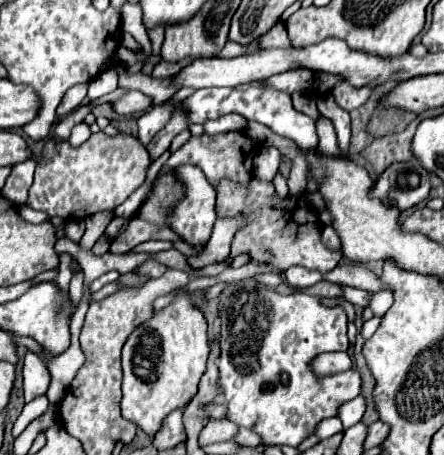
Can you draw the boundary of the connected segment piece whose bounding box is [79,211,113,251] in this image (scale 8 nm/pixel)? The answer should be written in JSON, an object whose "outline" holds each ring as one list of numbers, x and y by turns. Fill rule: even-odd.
{"outline":[[103,211,103,213,95,213,95,215,91,215,91,217,87,217,87,229,85,229,85,235,83,235,83,239,79,241,79,247,81,249,91,249,93,247,93,243,103,235,103,231,105,231,105,227,109,225,109,221,113,219,113,213,109,213,109,211]]}

